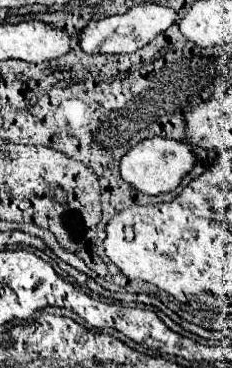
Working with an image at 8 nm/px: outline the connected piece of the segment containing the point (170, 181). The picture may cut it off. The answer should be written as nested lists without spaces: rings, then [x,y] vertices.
[[[151,137],[151,139],[139,141],[123,155],[119,171],[121,171],[121,177],[137,191],[145,195],[159,195],[159,193],[173,191],[181,183],[181,179],[193,169],[193,165],[195,165],[195,157],[189,145],[185,145],[183,141],[165,139],[165,137]]]

